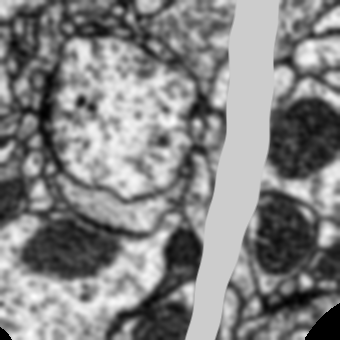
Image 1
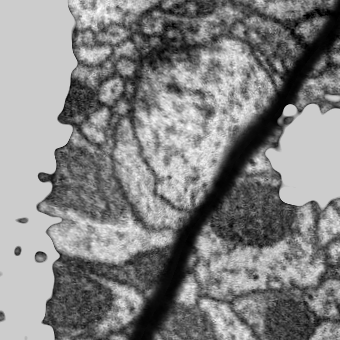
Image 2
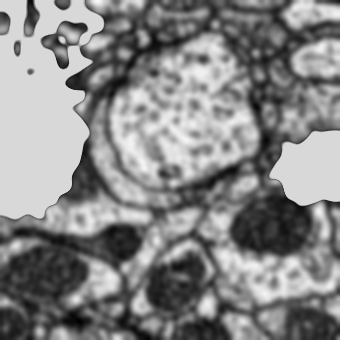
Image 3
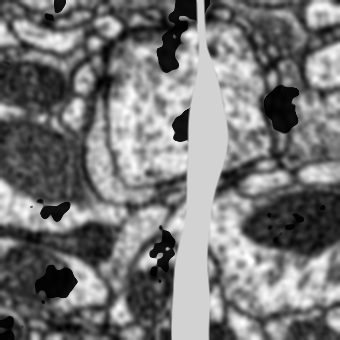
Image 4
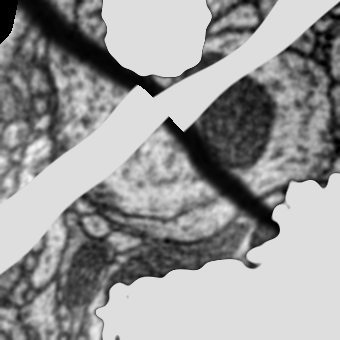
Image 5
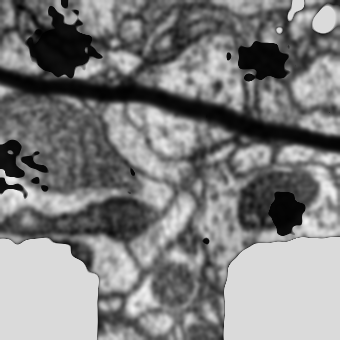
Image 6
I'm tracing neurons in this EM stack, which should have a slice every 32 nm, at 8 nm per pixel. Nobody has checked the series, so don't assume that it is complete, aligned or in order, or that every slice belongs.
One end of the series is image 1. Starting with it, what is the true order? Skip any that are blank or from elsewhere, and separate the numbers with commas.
1, 2, 3, 4, 5, 6

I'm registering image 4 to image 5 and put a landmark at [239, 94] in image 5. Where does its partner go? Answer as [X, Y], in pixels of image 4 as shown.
[335, 220]

